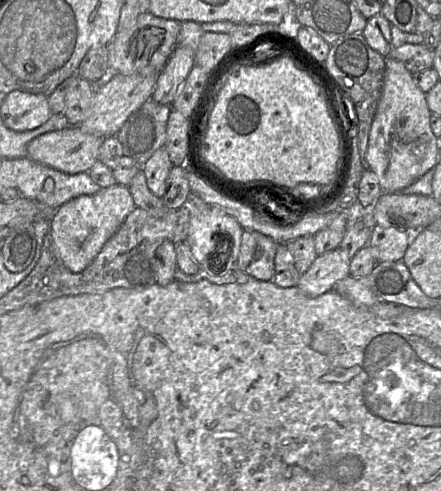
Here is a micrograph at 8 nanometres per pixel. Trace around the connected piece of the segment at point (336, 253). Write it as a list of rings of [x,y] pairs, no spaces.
[[[339,247],[335,250],[317,256],[310,268],[301,275],[298,288],[308,297],[318,297],[333,290],[336,282],[350,276],[351,259]]]

